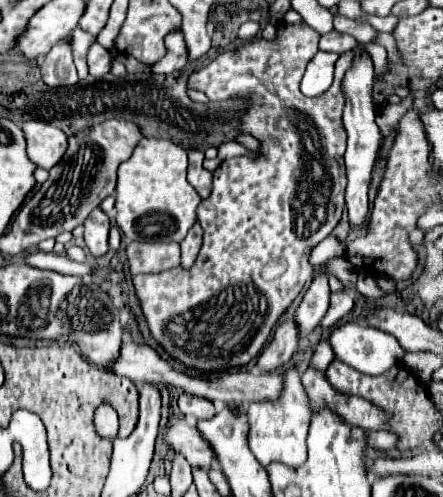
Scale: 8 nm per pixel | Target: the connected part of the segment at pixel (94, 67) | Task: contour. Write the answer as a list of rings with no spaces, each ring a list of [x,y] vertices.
[[[95,41],[95,43],[89,47],[89,53],[87,53],[87,65],[89,65],[89,75],[95,75],[95,77],[107,75],[109,69],[111,69],[109,51]]]

